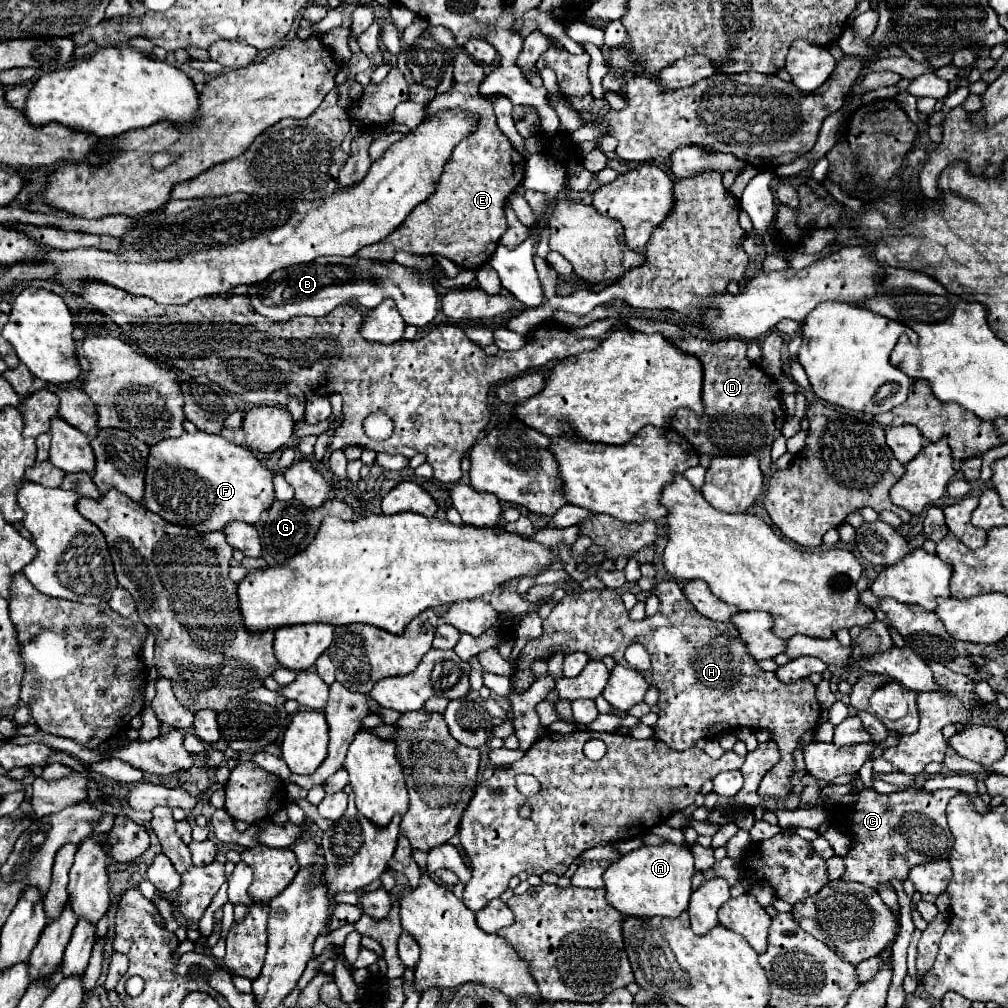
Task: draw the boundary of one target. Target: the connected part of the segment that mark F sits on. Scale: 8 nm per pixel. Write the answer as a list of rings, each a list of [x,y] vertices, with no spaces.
[[[184,432],[180,438],[166,438],[158,444],[150,446],[148,456],[148,474],[146,474],[146,490],[142,504],[148,506],[154,514],[162,516],[164,520],[196,528],[198,532],[214,532],[224,530],[224,526],[232,520],[242,520],[246,524],[256,524],[260,514],[270,508],[274,502],[274,488],[272,488],[272,472],[260,464],[248,450],[228,442],[222,436],[206,434],[206,432]]]

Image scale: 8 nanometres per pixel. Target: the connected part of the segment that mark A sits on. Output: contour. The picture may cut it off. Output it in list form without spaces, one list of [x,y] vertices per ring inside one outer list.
[[[664,842],[658,846],[640,846],[604,872],[608,902],[624,916],[680,916],[692,896],[692,876],[696,874],[690,846]]]

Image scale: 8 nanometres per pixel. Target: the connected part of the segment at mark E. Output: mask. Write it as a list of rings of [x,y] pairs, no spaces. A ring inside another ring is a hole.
[[[458,52],[454,56],[454,84],[448,92],[442,92],[426,104],[426,116],[454,108],[470,110],[474,114],[480,114],[476,130],[470,132],[452,150],[446,168],[434,184],[434,194],[418,204],[386,240],[364,246],[356,256],[372,260],[392,260],[398,250],[406,250],[420,256],[446,256],[464,268],[478,268],[488,262],[500,242],[500,236],[506,230],[504,200],[508,200],[510,192],[522,182],[524,158],[500,132],[494,114],[494,100],[484,98],[478,92],[484,76],[486,74],[480,62],[470,58],[466,52]]]

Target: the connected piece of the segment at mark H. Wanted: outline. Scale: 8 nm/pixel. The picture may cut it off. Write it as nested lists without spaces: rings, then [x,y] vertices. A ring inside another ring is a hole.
[[[666,580],[660,582],[654,590],[654,594],[660,598],[660,610],[654,616],[646,616],[644,620],[636,622],[630,618],[630,612],[624,608],[622,598],[616,590],[600,590],[600,592],[582,592],[578,596],[574,594],[566,594],[560,602],[556,602],[556,606],[552,608],[550,616],[544,620],[544,634],[532,642],[528,642],[528,646],[524,646],[522,650],[522,660],[516,666],[514,672],[514,680],[516,680],[516,692],[526,690],[532,682],[534,676],[530,672],[530,662],[534,658],[550,658],[556,652],[588,652],[590,658],[602,658],[606,654],[610,654],[616,664],[626,664],[624,660],[624,650],[630,642],[640,642],[646,646],[648,654],[650,654],[650,670],[644,672],[646,680],[650,686],[656,686],[660,692],[660,714],[658,714],[658,722],[652,726],[654,728],[654,736],[658,740],[662,740],[664,744],[668,744],[670,748],[676,750],[686,750],[692,748],[700,738],[712,738],[720,732],[726,730],[736,730],[736,728],[752,728],[752,730],[768,730],[772,734],[772,742],[778,744],[780,750],[780,760],[778,764],[762,778],[760,788],[758,788],[758,796],[762,800],[788,800],[790,798],[790,782],[792,782],[792,774],[794,774],[794,756],[792,752],[798,748],[800,738],[812,730],[818,720],[820,720],[820,704],[814,696],[814,684],[804,678],[792,684],[784,684],[780,680],[776,680],[774,672],[764,672],[762,668],[758,668],[756,660],[752,660],[752,656],[748,656],[748,652],[744,652],[744,644],[740,644],[740,636],[736,636],[736,628],[732,628],[732,624],[728,622],[712,622],[706,616],[700,616],[692,604],[686,600],[686,596],[682,594],[680,586],[674,580]]]

